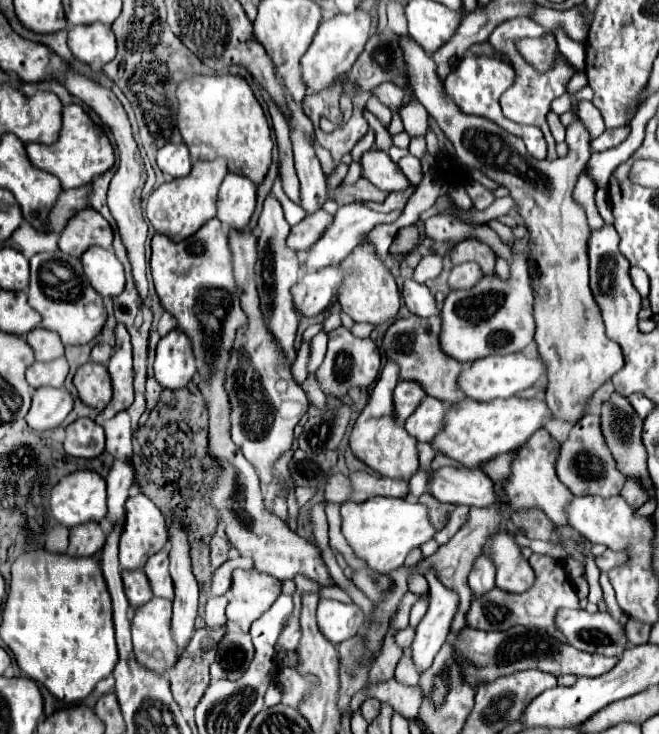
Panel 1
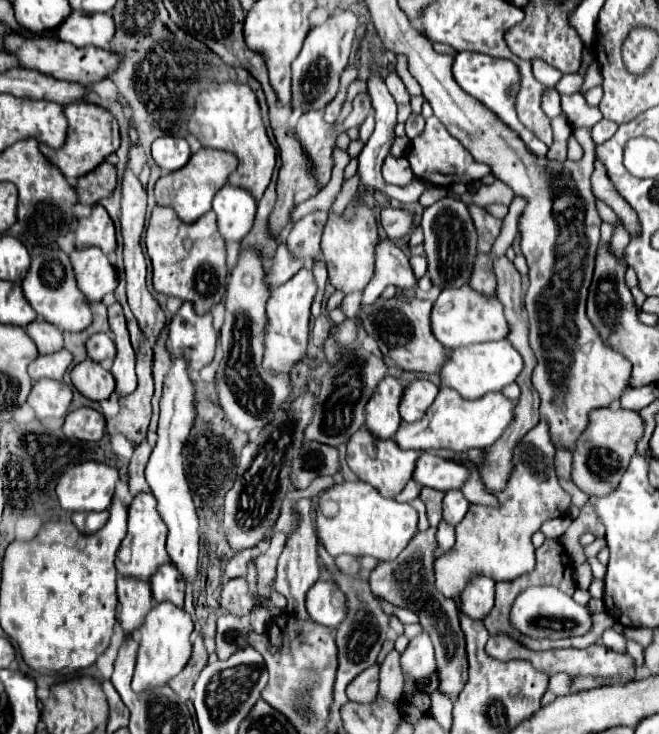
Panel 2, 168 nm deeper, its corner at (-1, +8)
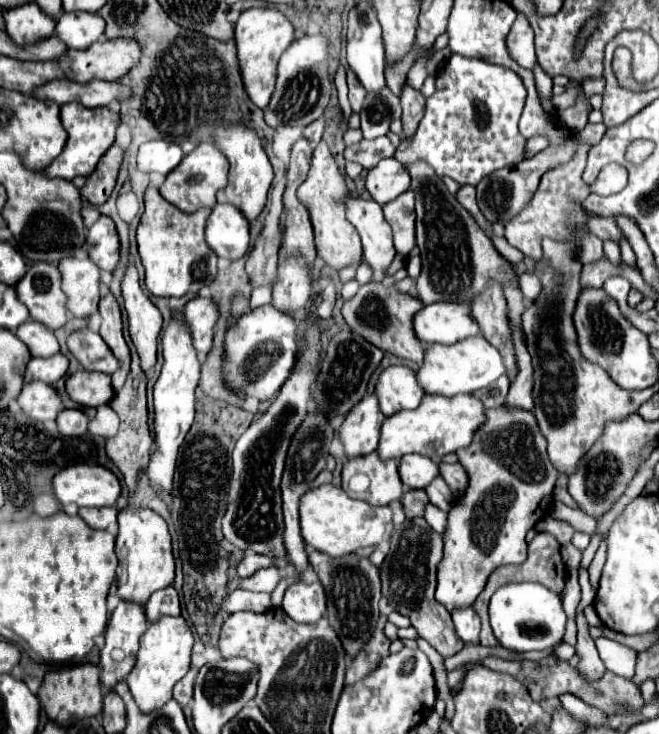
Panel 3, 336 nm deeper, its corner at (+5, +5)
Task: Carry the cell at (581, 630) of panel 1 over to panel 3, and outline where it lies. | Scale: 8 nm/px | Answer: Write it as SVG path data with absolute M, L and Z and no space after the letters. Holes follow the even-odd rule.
M508 583L500 587L488 605L490 625L498 643L510 651L546 651L562 641L566 631L566 613L560 595L546 591L540 583Z

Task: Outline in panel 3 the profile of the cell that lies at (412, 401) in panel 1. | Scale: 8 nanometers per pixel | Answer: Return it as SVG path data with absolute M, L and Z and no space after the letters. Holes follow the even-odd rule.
M366 395L356 403L338 431L340 443L344 445L344 457L350 459L376 451L382 419L384 415L378 411L378 399L374 399L374 395Z

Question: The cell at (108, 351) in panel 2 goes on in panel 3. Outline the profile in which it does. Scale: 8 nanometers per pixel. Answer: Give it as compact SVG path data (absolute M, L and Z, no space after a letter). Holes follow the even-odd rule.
M88 327L74 331L66 343L70 353L86 371L102 371L112 375L120 369L120 361L114 357L104 339Z

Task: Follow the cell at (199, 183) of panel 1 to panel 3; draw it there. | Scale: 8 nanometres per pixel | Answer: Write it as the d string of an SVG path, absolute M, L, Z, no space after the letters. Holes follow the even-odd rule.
M200 143L192 153L182 159L182 163L166 177L160 187L160 193L166 201L176 205L178 209L190 213L198 207L214 207L216 205L216 191L226 187L228 183L228 159L214 143Z

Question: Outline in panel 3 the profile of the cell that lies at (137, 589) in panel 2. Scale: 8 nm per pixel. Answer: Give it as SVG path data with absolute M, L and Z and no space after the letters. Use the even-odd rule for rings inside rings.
M120 601L118 607L114 609L110 621L108 621L108 627L106 627L106 643L100 651L100 679L102 679L102 685L106 687L106 691L114 691L116 683L124 681L128 677L128 673L132 671L134 663L136 663L136 653L138 653L138 641L140 637L144 635L148 627L148 619L144 615L144 609L136 603L126 603L126 601Z

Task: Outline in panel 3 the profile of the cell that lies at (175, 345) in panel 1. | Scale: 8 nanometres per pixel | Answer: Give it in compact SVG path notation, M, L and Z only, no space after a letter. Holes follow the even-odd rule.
M196 297L184 307L184 315L194 335L196 351L208 353L212 349L214 325L220 317L218 305L212 301L212 297Z

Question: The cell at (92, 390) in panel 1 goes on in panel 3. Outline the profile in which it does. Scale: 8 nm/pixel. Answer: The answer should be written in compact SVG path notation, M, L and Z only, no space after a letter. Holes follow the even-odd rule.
M76 371L66 379L66 393L84 407L100 407L114 397L110 375L88 371Z

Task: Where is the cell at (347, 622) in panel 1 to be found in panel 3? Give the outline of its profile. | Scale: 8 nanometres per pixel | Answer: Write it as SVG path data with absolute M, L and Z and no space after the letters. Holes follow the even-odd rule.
M292 583L284 593L282 609L298 623L316 623L326 611L326 593L322 583Z

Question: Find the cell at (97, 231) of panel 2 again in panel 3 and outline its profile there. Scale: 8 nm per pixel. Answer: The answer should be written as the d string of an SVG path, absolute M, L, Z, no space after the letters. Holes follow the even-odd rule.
M102 215L90 229L88 229L88 255L100 269L114 273L120 261L120 239L116 225L110 217Z

